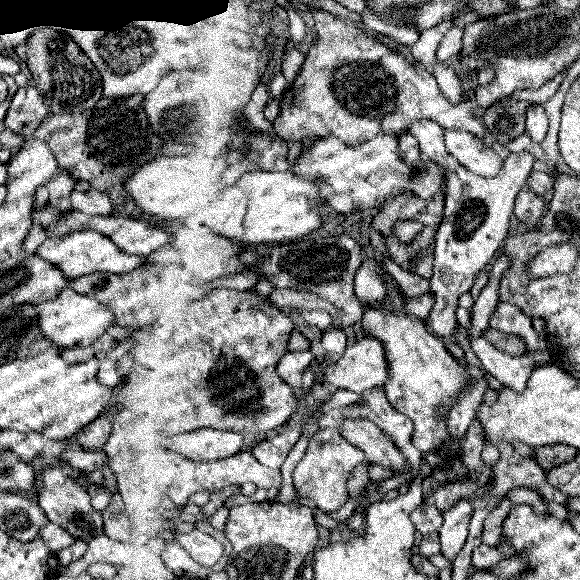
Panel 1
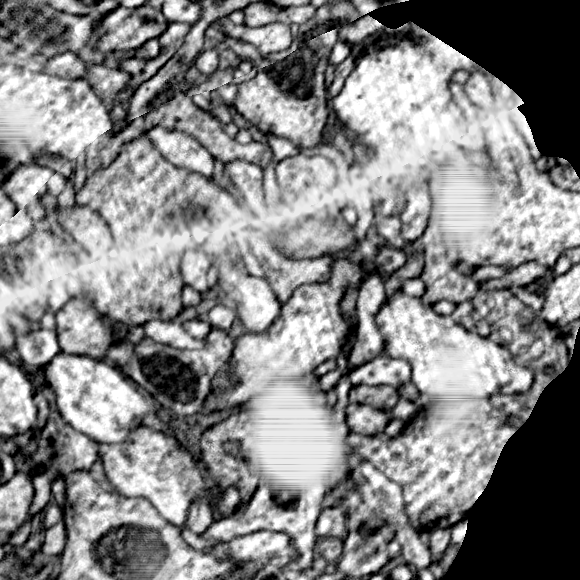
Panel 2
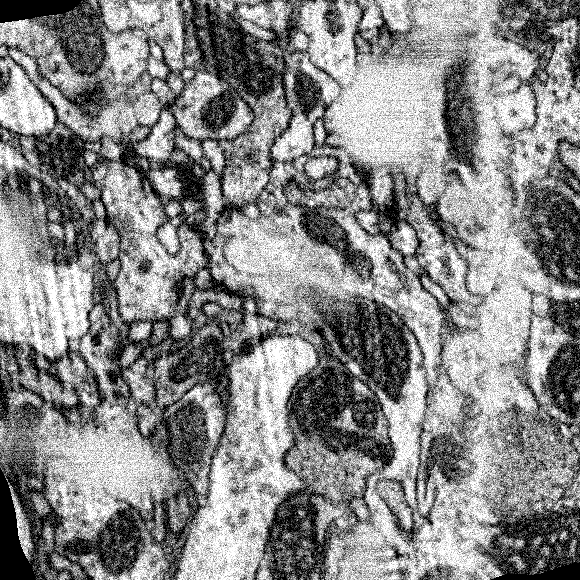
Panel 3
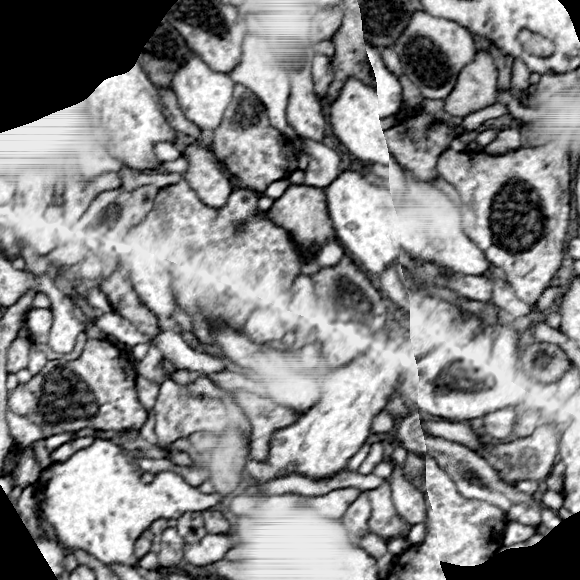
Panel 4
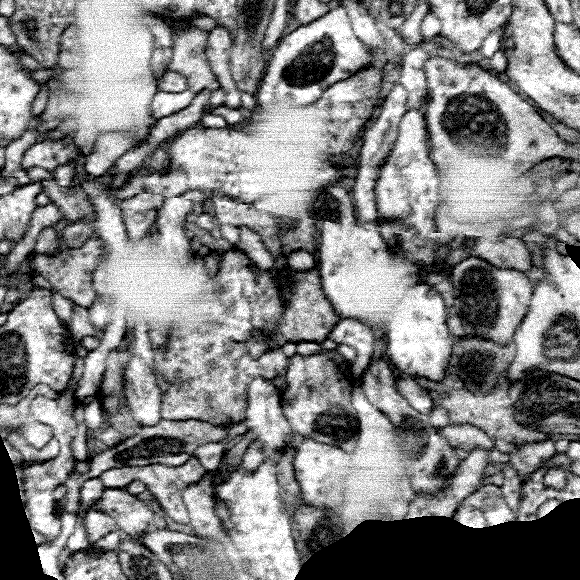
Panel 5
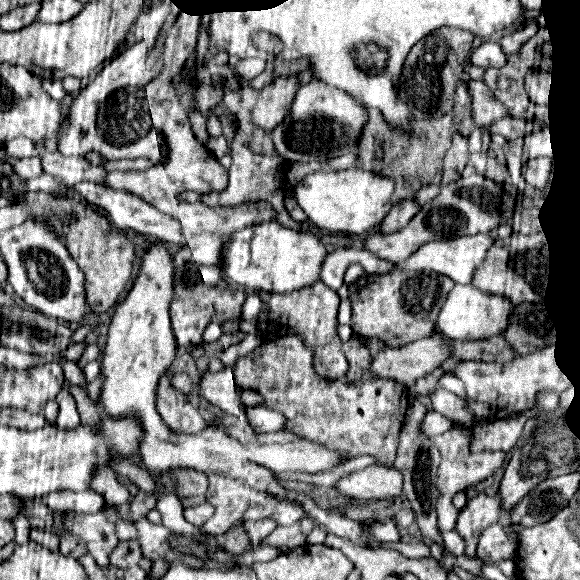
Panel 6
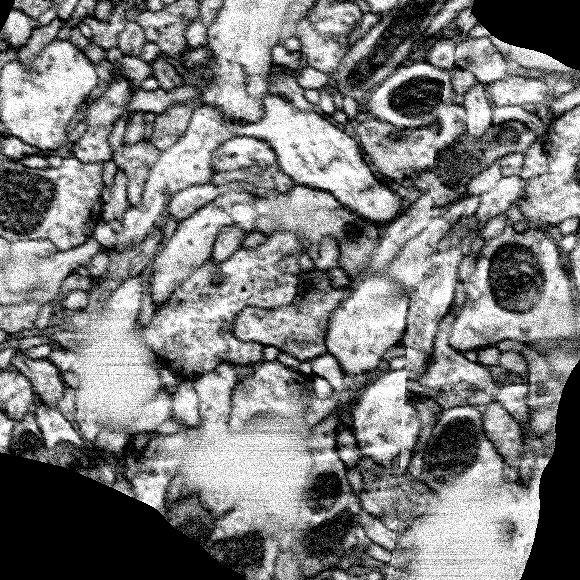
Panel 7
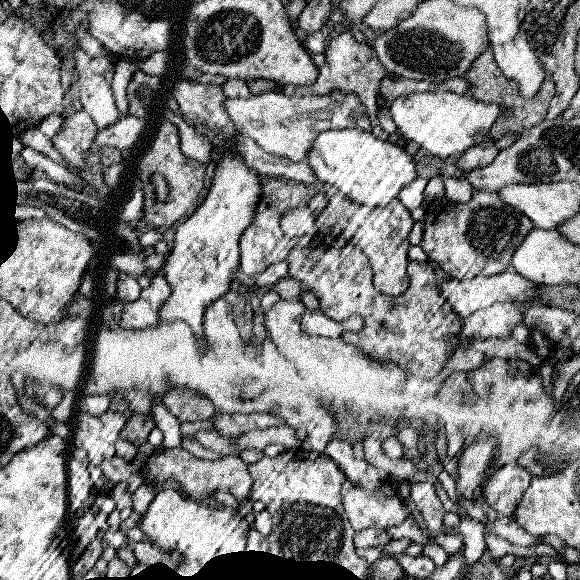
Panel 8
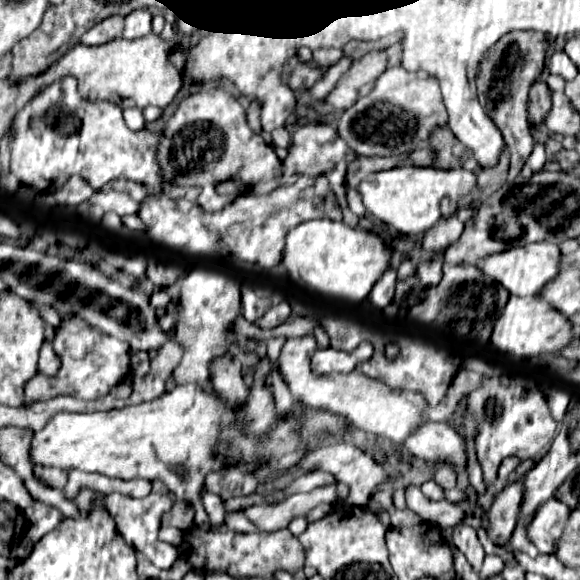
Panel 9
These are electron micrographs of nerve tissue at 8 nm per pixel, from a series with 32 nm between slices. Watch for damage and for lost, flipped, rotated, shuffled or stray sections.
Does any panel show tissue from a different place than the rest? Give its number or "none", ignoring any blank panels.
3

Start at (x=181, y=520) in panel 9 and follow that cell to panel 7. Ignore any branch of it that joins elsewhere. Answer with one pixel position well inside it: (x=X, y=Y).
(x=165, y=73)

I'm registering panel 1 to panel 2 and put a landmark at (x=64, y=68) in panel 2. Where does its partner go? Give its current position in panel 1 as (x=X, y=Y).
(x=31, y=442)

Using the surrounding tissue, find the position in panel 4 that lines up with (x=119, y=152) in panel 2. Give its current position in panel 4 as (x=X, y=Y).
(x=136, y=220)

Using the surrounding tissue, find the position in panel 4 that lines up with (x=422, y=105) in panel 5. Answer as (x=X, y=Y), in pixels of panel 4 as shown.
(x=492, y=269)

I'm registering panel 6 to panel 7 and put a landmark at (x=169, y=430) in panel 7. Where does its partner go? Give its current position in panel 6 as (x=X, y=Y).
(x=461, y=387)

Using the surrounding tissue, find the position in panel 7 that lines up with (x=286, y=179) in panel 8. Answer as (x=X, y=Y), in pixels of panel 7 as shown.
(x=374, y=253)

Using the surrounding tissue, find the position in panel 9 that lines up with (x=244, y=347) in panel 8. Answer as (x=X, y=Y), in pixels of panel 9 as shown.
(x=255, y=401)

